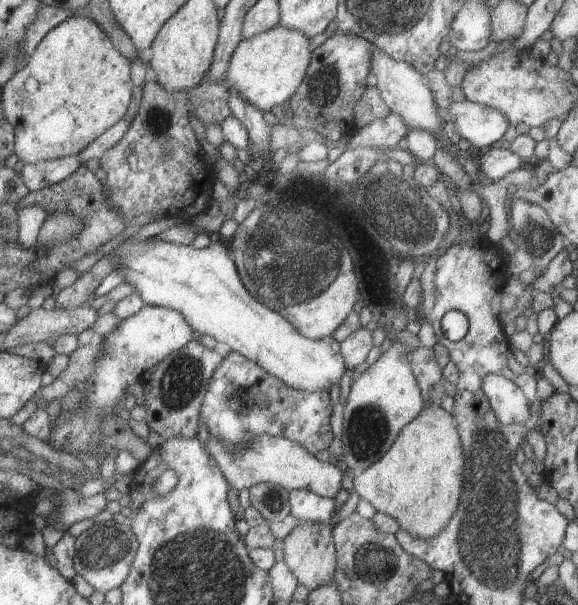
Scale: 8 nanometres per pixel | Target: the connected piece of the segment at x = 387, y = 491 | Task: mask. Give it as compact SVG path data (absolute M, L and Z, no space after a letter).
M424 405L418 416L402 429L394 446L376 464L355 476L354 490L377 511L396 518L401 528L413 537L429 539L447 526L458 508L463 489L463 460L463 448L456 432L454 416L441 407Z

